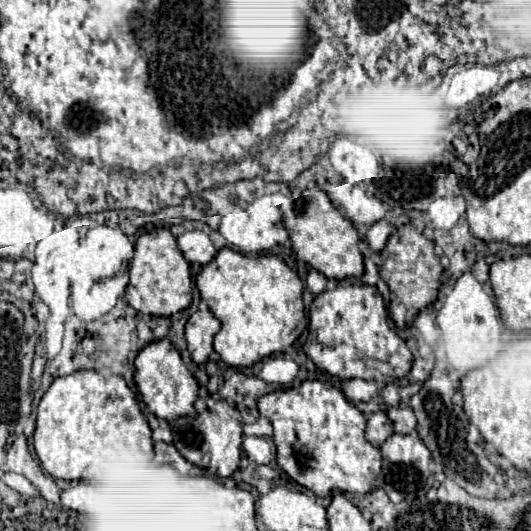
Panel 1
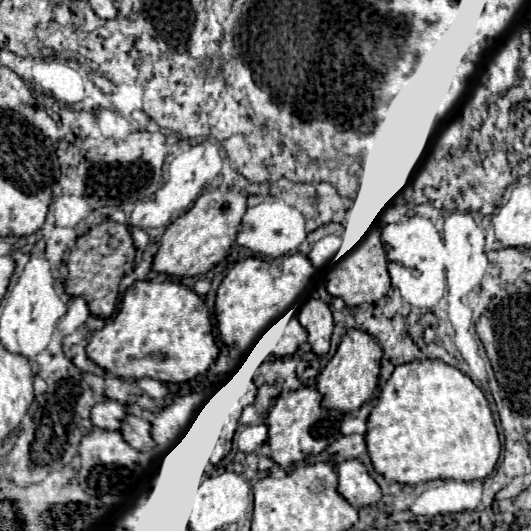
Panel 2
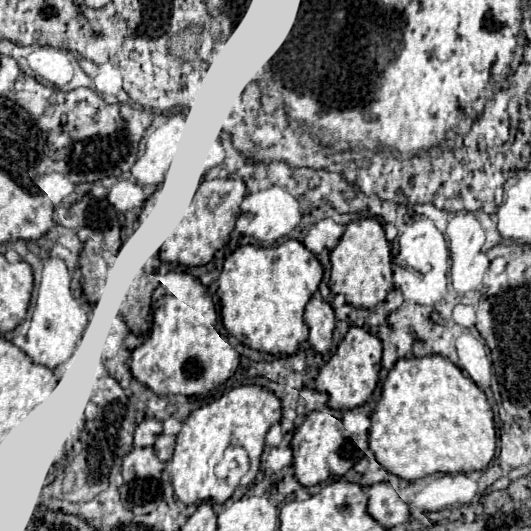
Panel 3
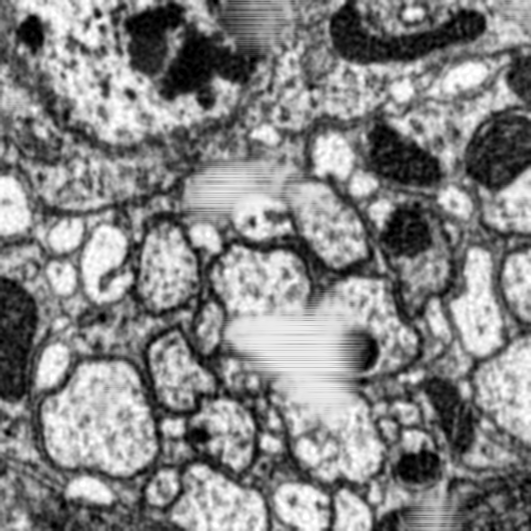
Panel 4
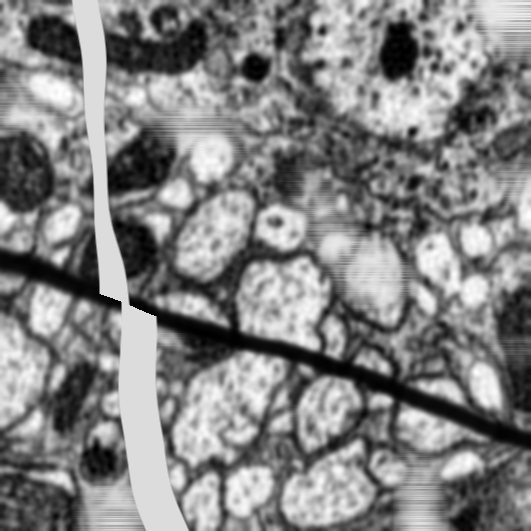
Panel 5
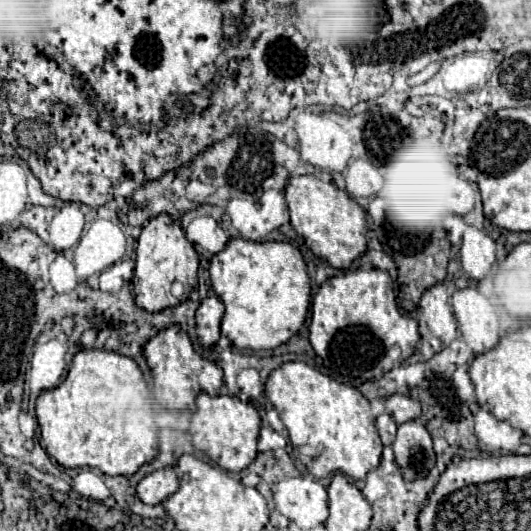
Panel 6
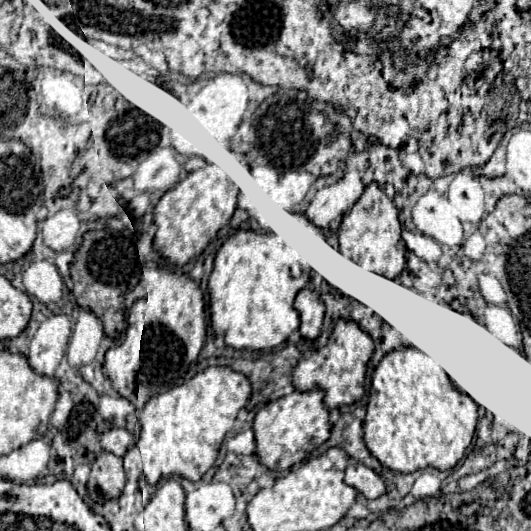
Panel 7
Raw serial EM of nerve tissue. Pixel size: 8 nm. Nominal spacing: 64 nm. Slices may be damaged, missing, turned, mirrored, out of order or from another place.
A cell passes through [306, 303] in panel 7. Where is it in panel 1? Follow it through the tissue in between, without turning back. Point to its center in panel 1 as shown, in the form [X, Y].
[200, 329]

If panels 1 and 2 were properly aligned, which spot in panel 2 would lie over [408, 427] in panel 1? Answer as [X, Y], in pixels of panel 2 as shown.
[99, 424]

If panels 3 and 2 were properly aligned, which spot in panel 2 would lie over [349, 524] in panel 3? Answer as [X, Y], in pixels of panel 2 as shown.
[324, 503]

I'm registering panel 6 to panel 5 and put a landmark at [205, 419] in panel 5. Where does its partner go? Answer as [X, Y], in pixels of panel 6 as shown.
[349, 437]

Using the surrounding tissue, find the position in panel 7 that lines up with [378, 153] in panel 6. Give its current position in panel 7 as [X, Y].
[141, 148]

